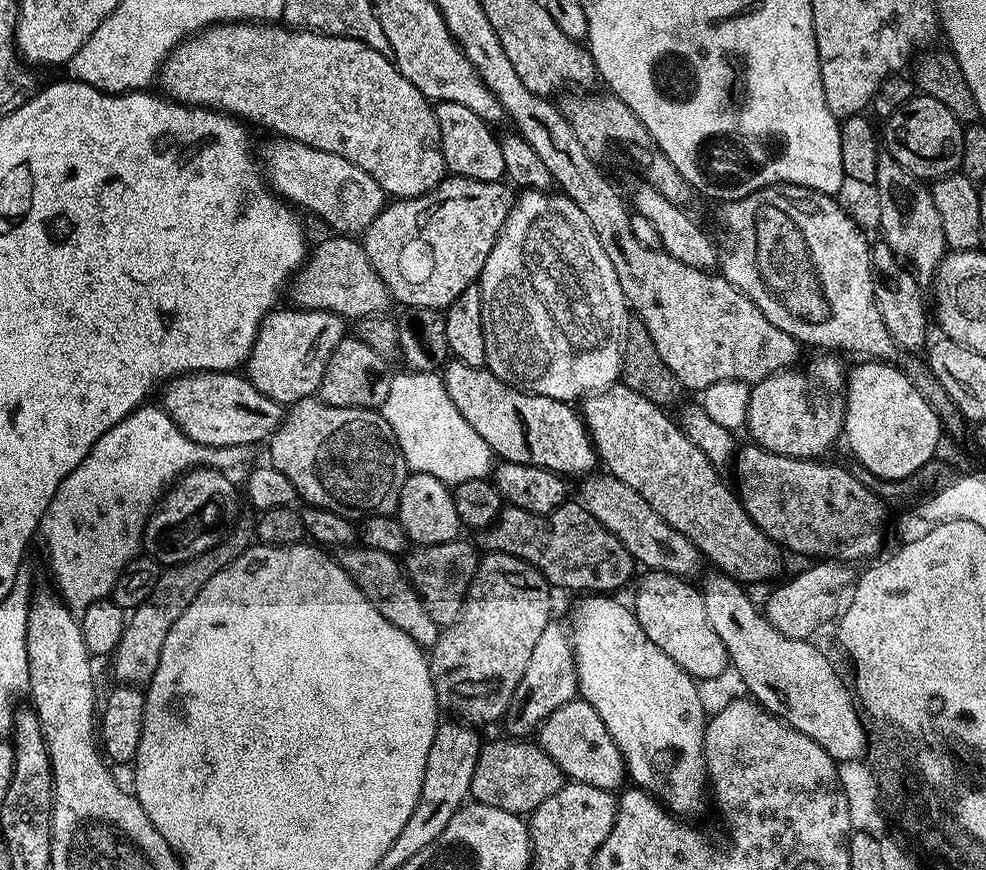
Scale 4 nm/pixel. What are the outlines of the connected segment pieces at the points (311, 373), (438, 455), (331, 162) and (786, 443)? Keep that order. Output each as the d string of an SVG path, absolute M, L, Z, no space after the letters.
M277 307L261 320L256 341L246 361L246 375L249 382L262 394L266 394L266 398L274 398L274 402L278 402L281 406L294 405L319 389L322 374L334 354L334 346L338 346L338 342L342 342L346 335L345 317L322 310L287 307Z
M397 371L382 411L412 472L430 474L443 484L455 486L470 482L470 478L485 478L493 471L492 448L486 446L486 442L478 438L478 430L458 414L458 406L450 402L450 394L446 394L444 381L437 373Z
M272 138L272 141L264 148L262 171L267 183L277 196L293 205L301 204L302 207L309 208L314 215L321 216L332 227L331 231L336 234L364 233L370 226L370 222L374 222L374 218L378 218L378 214L386 206L386 194L382 186L378 186L378 182L374 182L374 178L370 178L370 174L366 174L362 166L354 166L354 162L346 162L346 158L338 154L311 148L297 140Z
M824 354L821 360L816 360L809 366L808 372L799 372L799 367L793 366L791 368L784 369L783 372L775 372L770 374L766 378L762 378L754 385L751 385L748 393L748 406L746 408L746 418L744 419L744 428L746 433L748 432L747 439L751 443L757 444L762 450L767 452L773 452L779 456L785 456L786 458L794 458L795 460L815 460L817 458L824 458L828 451L836 444L836 439L841 439L844 431L844 412L848 408L848 397L846 395L846 368L843 368L838 361L835 360L835 355Z

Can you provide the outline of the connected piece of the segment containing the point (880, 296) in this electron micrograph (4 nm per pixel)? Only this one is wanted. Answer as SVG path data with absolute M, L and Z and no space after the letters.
M883 242L873 243L872 249L872 274L876 281L876 305L882 314L882 320L888 330L890 330L890 338L896 343L897 349L908 352L916 352L920 347L923 349L929 343L928 336L928 320L930 324L930 312L924 309L924 296L920 293L922 287L921 281L915 272L908 267L907 263L901 262L896 253L893 252L889 244Z

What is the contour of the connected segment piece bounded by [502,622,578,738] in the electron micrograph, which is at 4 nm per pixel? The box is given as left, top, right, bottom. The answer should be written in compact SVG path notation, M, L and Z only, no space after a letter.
M553 622L542 630L538 643L530 654L530 666L526 666L526 674L522 674L522 682L518 682L518 690L514 690L512 704L503 717L502 724L508 727L507 735L512 738L528 738L539 729L554 710L566 706L577 699L576 653L572 651L572 638L567 627Z

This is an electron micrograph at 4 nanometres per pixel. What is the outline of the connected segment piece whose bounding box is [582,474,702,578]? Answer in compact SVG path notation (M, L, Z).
M610 474L596 475L589 475L583 481L584 509L594 514L594 518L598 518L598 522L602 522L602 526L606 526L606 530L610 530L610 534L614 534L614 538L618 538L618 542L622 542L626 550L630 550L637 565L644 567L645 564L645 569L669 572L671 576L691 577L690 574L699 568L700 563L702 564L702 557L697 547L661 518L652 509L650 502L646 502L642 494L638 494L638 490L630 490L626 482Z

